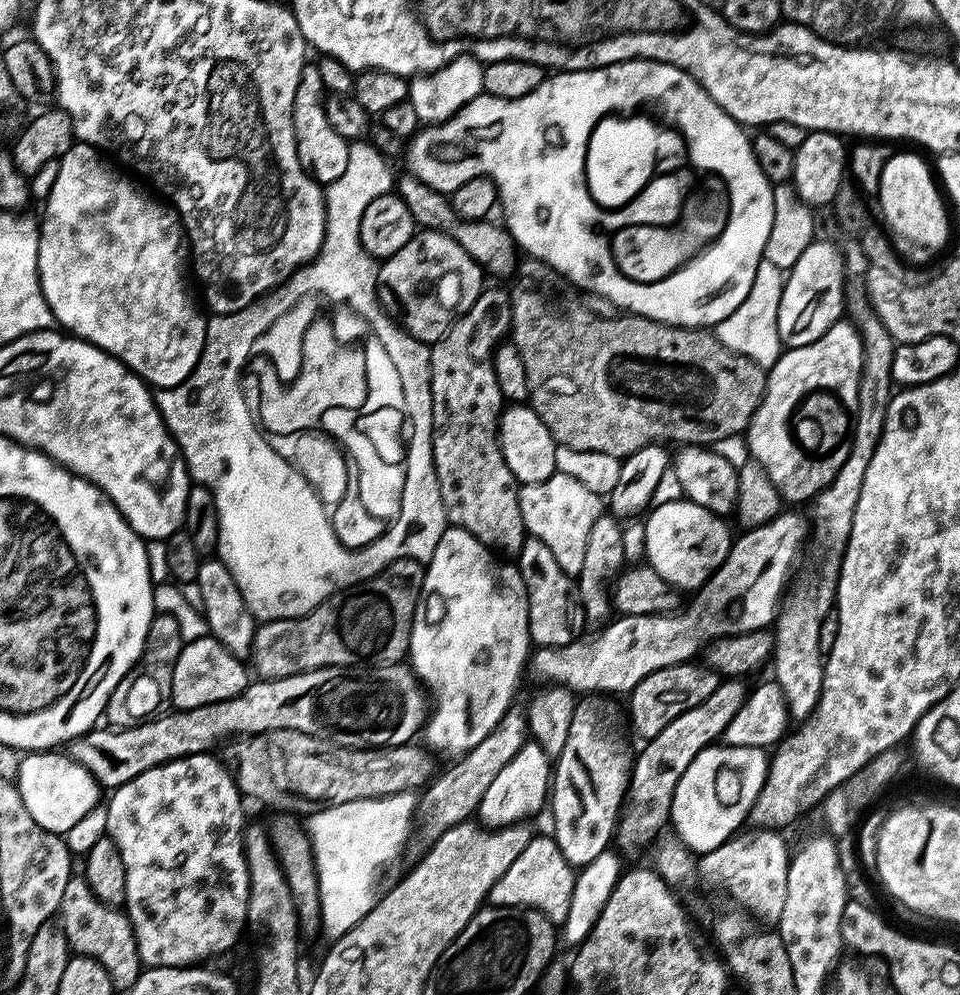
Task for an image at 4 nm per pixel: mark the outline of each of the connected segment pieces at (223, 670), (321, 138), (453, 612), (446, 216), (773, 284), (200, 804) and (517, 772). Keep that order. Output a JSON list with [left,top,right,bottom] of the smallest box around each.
[[172,634,250,710],[292,62,349,186],[408,526,530,758],[394,174,518,277],[714,260,785,370],[106,752,250,968],[478,742,553,828]]

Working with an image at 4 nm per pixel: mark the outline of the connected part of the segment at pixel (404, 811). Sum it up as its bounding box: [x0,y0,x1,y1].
[306,791,418,938]

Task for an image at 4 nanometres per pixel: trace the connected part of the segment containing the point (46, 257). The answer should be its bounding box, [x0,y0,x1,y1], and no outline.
[38,142,208,389]

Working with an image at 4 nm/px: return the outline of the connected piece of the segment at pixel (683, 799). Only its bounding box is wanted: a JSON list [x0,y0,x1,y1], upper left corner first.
[670,746,769,853]

